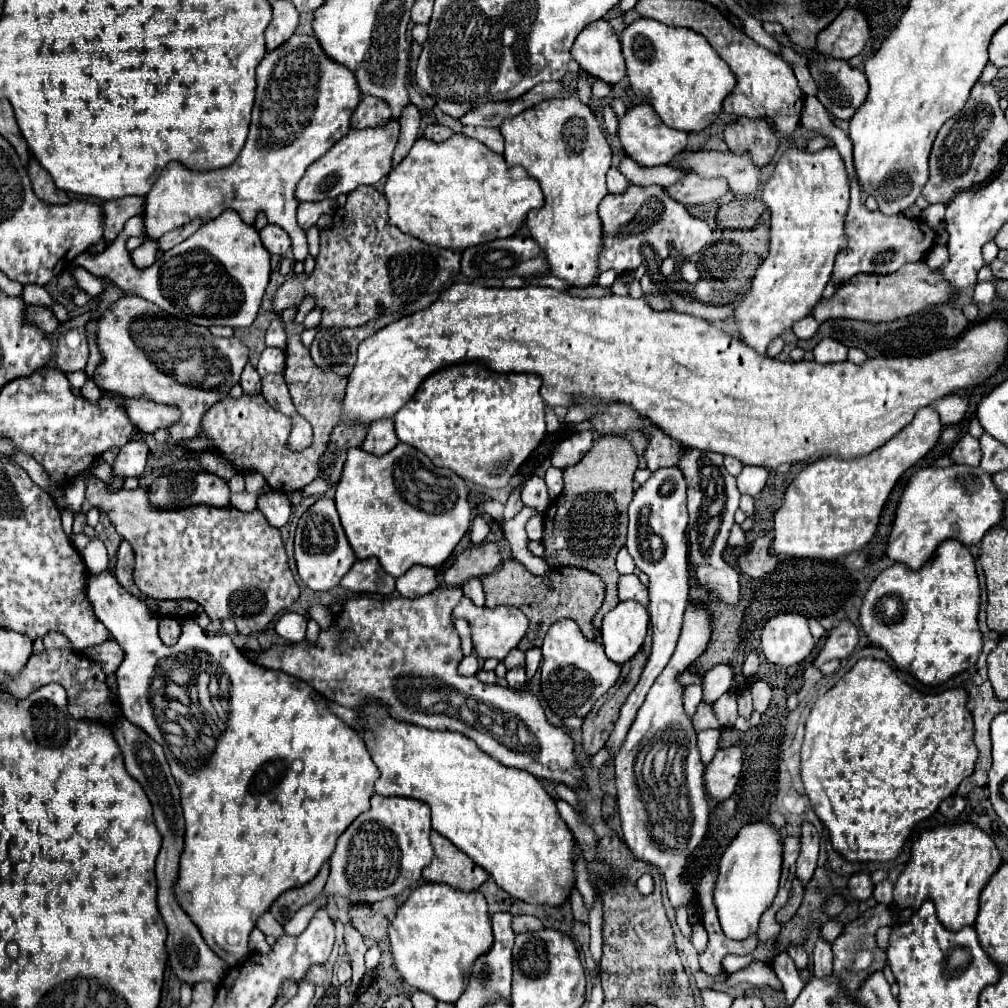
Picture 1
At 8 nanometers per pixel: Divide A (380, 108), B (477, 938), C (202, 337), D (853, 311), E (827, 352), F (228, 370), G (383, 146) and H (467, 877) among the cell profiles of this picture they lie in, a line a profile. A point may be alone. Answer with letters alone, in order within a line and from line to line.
A
B
C F
D
E
G
H

